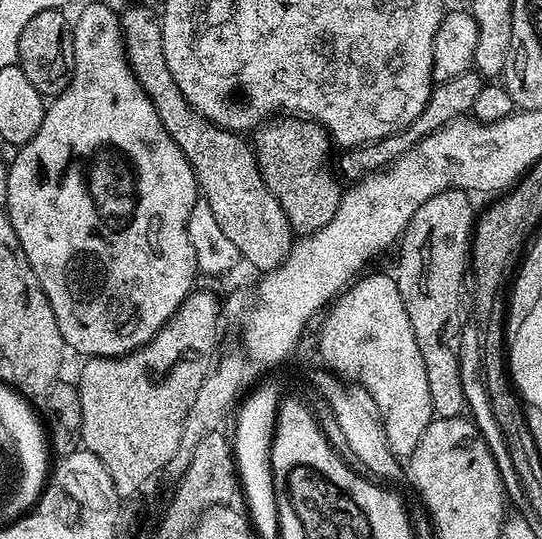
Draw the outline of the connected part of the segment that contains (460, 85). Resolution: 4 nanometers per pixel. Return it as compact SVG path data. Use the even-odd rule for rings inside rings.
M475 69L446 80L444 83L437 82L432 88L422 113L418 113L418 117L414 117L414 121L405 131L399 131L385 139L379 139L376 143L367 143L365 147L345 150L341 154L344 156L340 159L341 172L339 171L339 174L341 176L344 174L348 181L363 179L371 171L379 171L393 163L395 159L402 158L419 139L424 139L439 127L445 127L447 123L453 123L457 117L467 116L474 105L474 97L478 97L478 93L485 85L485 80L480 72Z

